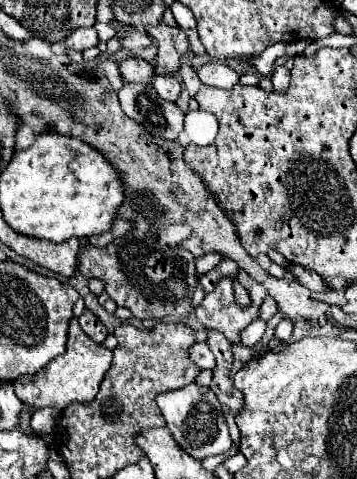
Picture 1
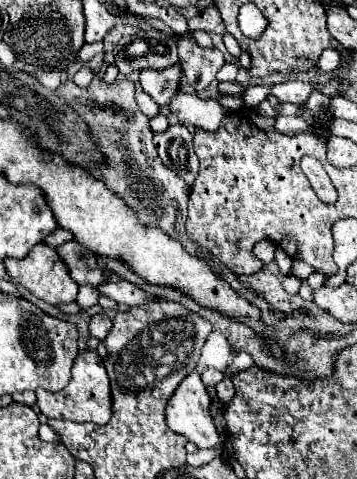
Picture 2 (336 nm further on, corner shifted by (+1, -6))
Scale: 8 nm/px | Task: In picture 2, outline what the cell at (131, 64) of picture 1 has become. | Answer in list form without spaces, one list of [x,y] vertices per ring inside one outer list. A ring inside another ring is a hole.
[[[180,65],[168,67],[164,71],[144,69],[140,73],[140,85],[142,85],[144,93],[148,93],[158,105],[168,105],[168,101],[178,91],[178,79],[180,79],[180,75],[182,75]]]

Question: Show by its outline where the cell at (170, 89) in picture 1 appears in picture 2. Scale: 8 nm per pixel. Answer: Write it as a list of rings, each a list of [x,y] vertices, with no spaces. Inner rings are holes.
[[[178,91],[176,97],[172,97],[168,109],[180,119],[188,121],[190,125],[216,131],[220,121],[224,119],[224,109],[214,99],[200,99],[196,95],[188,95]]]

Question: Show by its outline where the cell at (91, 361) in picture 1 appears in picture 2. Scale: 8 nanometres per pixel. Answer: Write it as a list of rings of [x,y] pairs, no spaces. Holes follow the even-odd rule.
[[[82,351],[72,367],[72,379],[70,383],[58,391],[58,393],[48,393],[44,389],[36,389],[38,397],[38,409],[48,417],[48,419],[68,419],[68,421],[90,421],[96,425],[106,425],[110,421],[110,381],[104,369],[104,363],[96,351]]]

